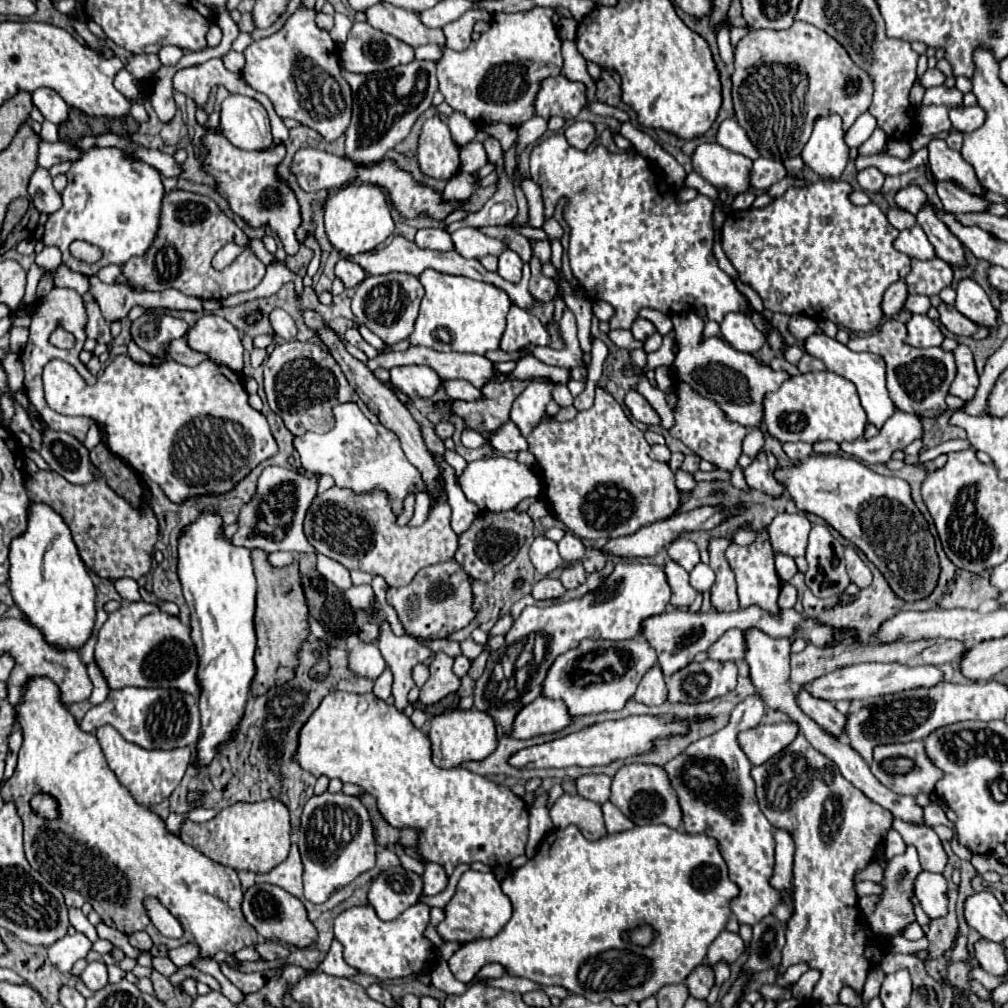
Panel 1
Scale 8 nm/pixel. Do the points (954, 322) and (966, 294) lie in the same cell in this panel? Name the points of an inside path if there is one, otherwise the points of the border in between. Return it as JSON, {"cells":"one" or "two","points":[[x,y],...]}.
{"cells":"two","points":[[955,305],[955,308],[961,314],[964,314],[969,320],[972,320],[980,327]]}

